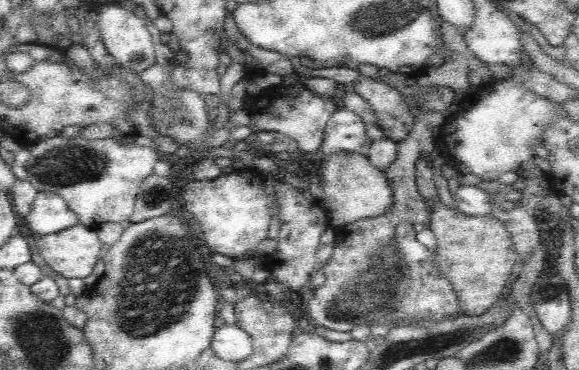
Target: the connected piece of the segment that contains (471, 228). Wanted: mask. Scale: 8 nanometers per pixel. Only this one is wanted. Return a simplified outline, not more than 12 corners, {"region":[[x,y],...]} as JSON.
{"region":[[433,199],[438,273],[462,313],[499,300],[517,253],[491,214]]}

